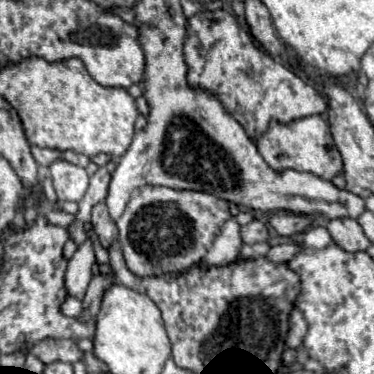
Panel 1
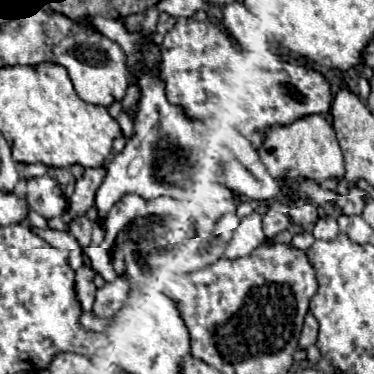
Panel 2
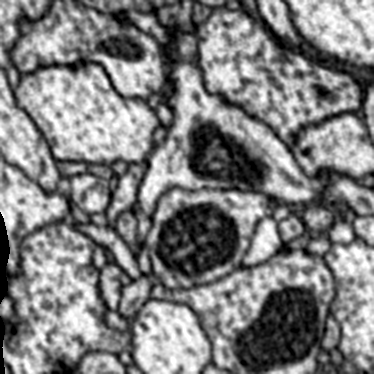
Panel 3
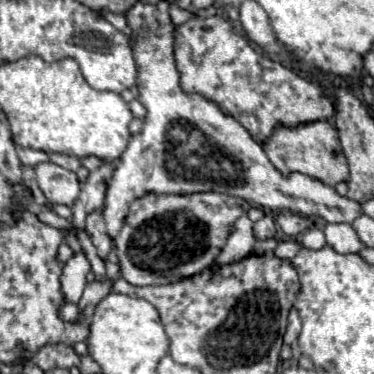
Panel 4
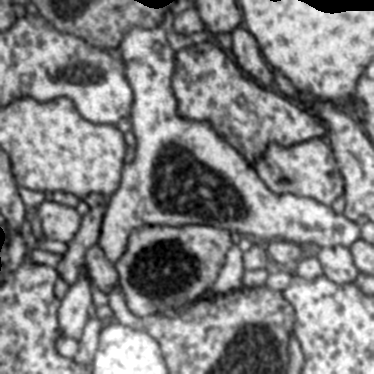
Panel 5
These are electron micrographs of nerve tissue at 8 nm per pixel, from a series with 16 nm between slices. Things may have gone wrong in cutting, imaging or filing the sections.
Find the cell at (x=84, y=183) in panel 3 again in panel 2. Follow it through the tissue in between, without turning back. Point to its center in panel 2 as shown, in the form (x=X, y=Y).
(x=48, y=197)

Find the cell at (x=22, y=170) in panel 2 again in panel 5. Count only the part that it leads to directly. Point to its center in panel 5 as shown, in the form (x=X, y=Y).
(x=32, y=199)

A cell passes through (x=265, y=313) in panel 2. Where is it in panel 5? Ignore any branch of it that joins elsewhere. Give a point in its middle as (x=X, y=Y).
(x=231, y=352)

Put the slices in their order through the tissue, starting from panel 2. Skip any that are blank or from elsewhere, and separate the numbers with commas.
2, 3, 4, 1, 5

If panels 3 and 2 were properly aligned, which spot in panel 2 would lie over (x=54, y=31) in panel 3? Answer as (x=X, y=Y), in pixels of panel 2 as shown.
(x=20, y=33)

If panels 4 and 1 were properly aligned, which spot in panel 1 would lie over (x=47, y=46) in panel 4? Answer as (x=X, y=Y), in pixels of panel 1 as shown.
(x=49, y=46)

